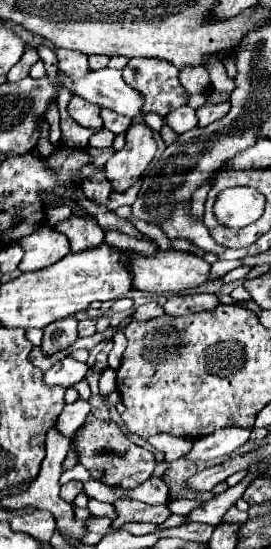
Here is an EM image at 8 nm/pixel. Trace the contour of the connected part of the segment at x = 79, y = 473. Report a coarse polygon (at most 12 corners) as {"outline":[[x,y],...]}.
{"outline":[[81,464],[64,472],[63,485],[71,480],[85,482],[91,479],[89,471]]}

